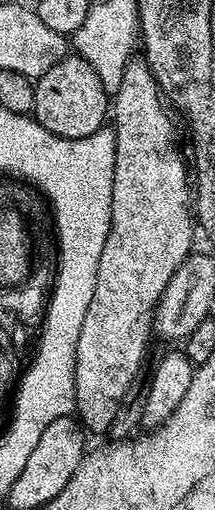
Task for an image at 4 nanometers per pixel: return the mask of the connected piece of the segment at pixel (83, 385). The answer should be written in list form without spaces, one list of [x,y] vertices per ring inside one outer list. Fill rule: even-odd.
[[[132,57],[125,66],[122,85],[114,92],[114,102],[110,107],[110,126],[116,132],[116,152],[114,153],[114,185],[112,186],[112,208],[110,209],[110,233],[106,237],[106,245],[102,245],[102,257],[98,261],[98,277],[94,281],[94,297],[90,297],[90,309],[86,309],[86,318],[82,321],[82,330],[78,332],[78,349],[76,350],[76,368],[74,369],[74,389],[76,390],[76,410],[79,422],[89,432],[100,435],[111,432],[112,423],[120,408],[122,397],[126,397],[126,389],[142,373],[140,362],[148,355],[148,342],[154,336],[154,316],[156,306],[166,289],[170,285],[170,277],[181,267],[189,255],[193,254],[192,238],[198,235],[198,227],[194,222],[194,187],[190,182],[190,167],[184,164],[180,151],[176,148],[176,131],[172,128],[172,119],[164,112],[162,92],[154,73],[150,69],[148,60],[143,57]]]

